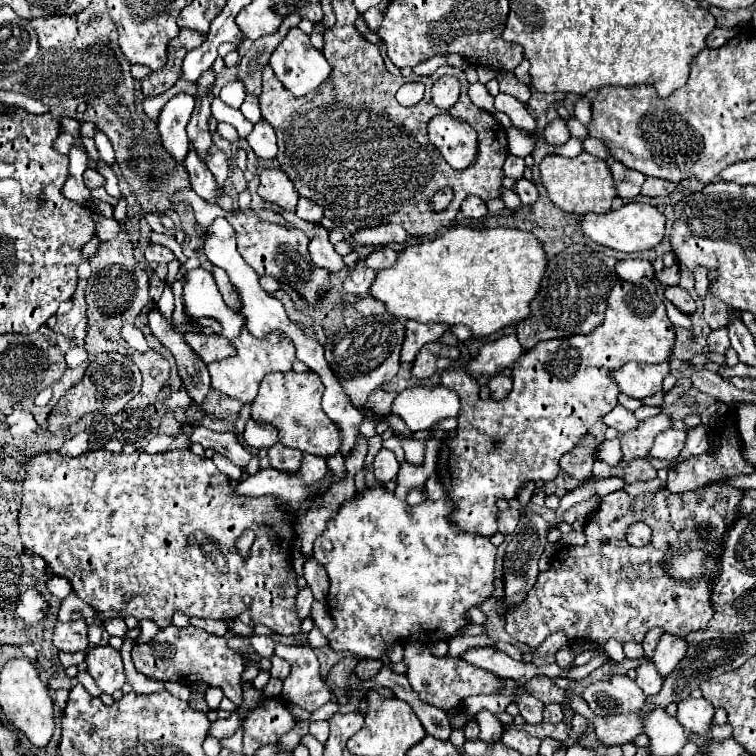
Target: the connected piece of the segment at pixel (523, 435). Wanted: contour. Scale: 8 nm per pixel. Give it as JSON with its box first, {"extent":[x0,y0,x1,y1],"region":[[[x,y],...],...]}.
{"extent":[439,279,675,537],"region":[[[641,279],[641,283],[617,281],[609,299],[605,321],[587,335],[571,335],[565,339],[541,341],[537,347],[525,351],[521,359],[515,363],[513,389],[503,401],[481,401],[479,385],[475,379],[465,375],[465,369],[459,365],[443,373],[441,383],[445,387],[453,387],[461,397],[459,411],[459,427],[455,439],[445,441],[445,447],[439,455],[439,479],[445,485],[451,499],[457,503],[457,511],[453,511],[451,519],[461,527],[461,531],[479,533],[491,537],[497,533],[497,499],[513,499],[521,483],[533,481],[553,481],[559,473],[559,459],[573,451],[579,437],[587,433],[587,429],[607,415],[617,405],[617,383],[611,373],[623,367],[629,361],[639,363],[665,363],[675,347],[675,329],[667,317],[665,303],[657,295],[655,285],[649,279]]]}

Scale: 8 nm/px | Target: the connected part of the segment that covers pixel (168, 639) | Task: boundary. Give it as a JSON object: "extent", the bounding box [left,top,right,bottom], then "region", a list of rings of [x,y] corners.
{"extent":[131,625,243,707],"region":[[[169,625],[167,629],[159,631],[149,643],[135,645],[131,651],[135,669],[145,677],[155,677],[157,681],[177,681],[183,685],[197,685],[205,683],[211,687],[221,687],[225,697],[231,699],[237,707],[243,703],[241,697],[241,673],[243,673],[243,659],[235,651],[227,647],[225,637],[211,635],[197,627],[179,629]]]}

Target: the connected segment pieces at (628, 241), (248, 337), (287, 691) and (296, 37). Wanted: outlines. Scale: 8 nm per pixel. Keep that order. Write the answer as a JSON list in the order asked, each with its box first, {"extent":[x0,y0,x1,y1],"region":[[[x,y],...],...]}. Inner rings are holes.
[{"extent":[581,203,665,253],"region":[[[627,203],[603,215],[587,213],[581,221],[581,229],[585,231],[587,237],[591,237],[599,245],[605,245],[623,253],[633,253],[633,251],[653,249],[655,245],[661,243],[665,235],[665,215],[657,207],[647,203]]]},{"extent":[209,327,295,403],"region":[[[245,327],[237,339],[231,341],[237,349],[235,357],[223,359],[209,363],[209,373],[211,373],[211,387],[239,399],[241,403],[253,403],[261,379],[271,373],[271,371],[289,371],[293,361],[295,361],[295,345],[291,339],[287,339],[281,331],[273,331],[267,339],[255,339]]]},{"extent":[275,645,333,713],"region":[[[277,645],[275,655],[285,659],[291,666],[290,674],[283,681],[283,699],[295,703],[309,713],[317,711],[331,701],[333,695],[325,687],[319,675],[319,661],[311,647],[287,647]]]},{"extent":[269,29,331,97],"region":[[[301,29],[287,33],[283,43],[273,51],[269,65],[283,87],[297,97],[315,91],[331,73],[323,53],[311,45]]]}]

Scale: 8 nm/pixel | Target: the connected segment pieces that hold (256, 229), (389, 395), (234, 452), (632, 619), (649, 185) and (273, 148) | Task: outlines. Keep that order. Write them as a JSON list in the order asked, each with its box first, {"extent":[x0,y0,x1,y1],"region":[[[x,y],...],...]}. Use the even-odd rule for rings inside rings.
[{"extent":[170,188,329,303],"region":[[[187,188],[181,193],[174,193],[170,200],[177,203],[189,201],[197,223],[207,227],[215,217],[227,217],[237,233],[237,247],[243,259],[257,271],[257,275],[271,275],[275,279],[287,279],[289,287],[295,289],[307,303],[317,303],[323,293],[329,291],[329,271],[319,271],[307,253],[309,239],[303,231],[289,225],[279,213],[271,209],[247,209],[247,211],[223,211],[219,205],[207,203],[193,189]]]},{"extent":[367,389,395,415],"region":[[[377,389],[375,393],[371,393],[369,395],[369,399],[367,399],[367,409],[371,409],[373,413],[377,413],[377,415],[385,415],[385,413],[389,413],[391,411],[391,403],[393,403],[393,399],[395,399],[395,391],[385,391],[385,389]]]},{"extent":[189,427,249,469],"region":[[[193,427],[193,433],[189,435],[189,439],[191,443],[199,443],[205,449],[213,449],[215,453],[221,453],[241,469],[245,469],[249,463],[249,451],[239,443],[237,435],[233,433],[215,433],[205,427]]]},{"extent":[507,485,741,649],"region":[[[711,485],[679,495],[661,489],[639,497],[631,497],[625,491],[601,497],[597,511],[585,525],[587,545],[563,547],[555,553],[551,569],[539,573],[525,601],[507,611],[507,633],[529,649],[537,649],[553,631],[565,631],[569,639],[587,637],[599,645],[609,639],[641,643],[651,627],[661,627],[681,637],[699,631],[713,617],[711,587],[701,587],[701,583],[697,587],[681,587],[681,583],[673,583],[661,571],[661,555],[673,543],[705,547],[705,543],[721,539],[721,531],[733,519],[733,507],[741,499],[737,491],[741,489]],[[635,521],[643,521],[653,529],[653,541],[647,547],[631,547],[625,539],[627,527]]]},{"extent":[641,177,677,197],"region":[[[647,177],[645,183],[643,183],[643,189],[641,189],[641,195],[647,195],[647,197],[665,197],[665,195],[673,193],[675,187],[677,187],[677,185],[671,183],[671,181]]]},{"extent":[247,121,277,159],"region":[[[259,121],[253,131],[247,137],[249,147],[255,151],[255,155],[259,159],[275,159],[277,157],[277,139],[275,139],[275,131],[269,123]]]}]

